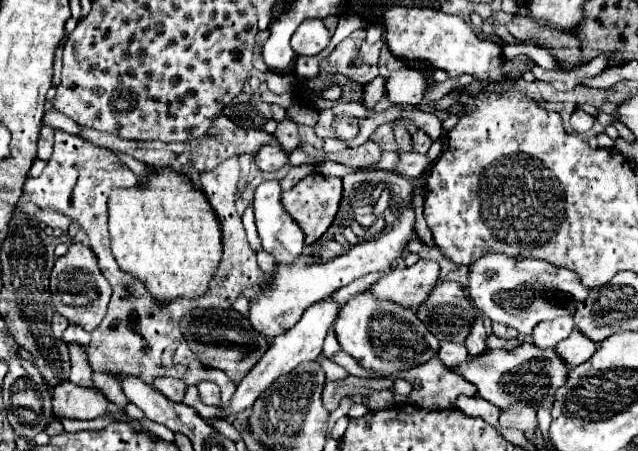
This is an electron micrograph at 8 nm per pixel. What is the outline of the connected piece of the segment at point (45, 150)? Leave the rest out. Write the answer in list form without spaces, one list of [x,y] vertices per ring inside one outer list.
[[[42,127],[40,129],[40,139],[38,139],[38,159],[48,161],[52,155],[52,145],[54,145],[54,129],[52,127]]]

